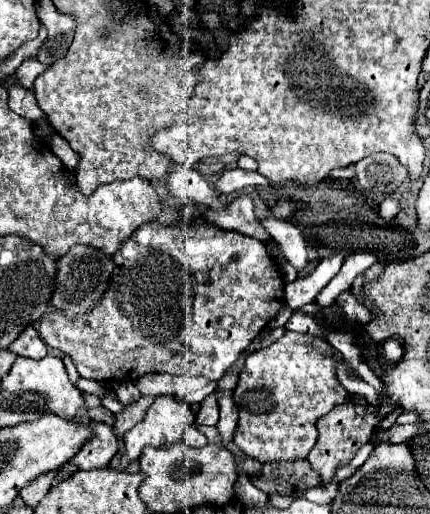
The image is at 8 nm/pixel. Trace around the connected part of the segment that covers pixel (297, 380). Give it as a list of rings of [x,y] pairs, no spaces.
[[[287,330],[285,336],[281,340],[277,340],[275,344],[247,356],[245,368],[239,374],[239,382],[233,390],[233,402],[239,410],[237,432],[235,432],[233,442],[247,458],[259,460],[261,464],[301,460],[311,452],[311,448],[317,442],[317,430],[315,430],[317,418],[327,414],[337,404],[343,404],[347,398],[353,398],[353,400],[359,400],[361,404],[365,404],[363,398],[351,396],[341,386],[341,382],[337,380],[337,374],[335,374],[335,364],[325,354],[327,350],[331,350],[331,344],[327,340]]]

